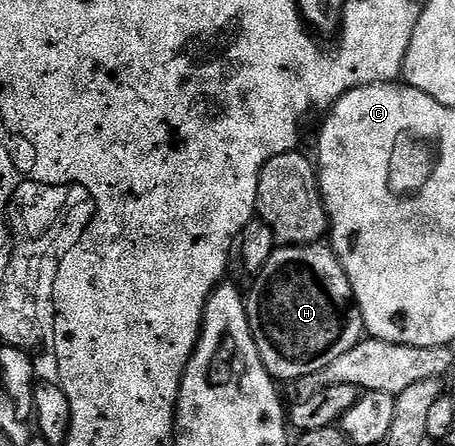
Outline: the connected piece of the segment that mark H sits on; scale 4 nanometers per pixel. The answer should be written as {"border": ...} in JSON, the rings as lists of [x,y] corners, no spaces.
{"border":[[[327,242],[307,243],[301,247],[277,246],[270,261],[266,261],[261,271],[255,272],[253,279],[256,280],[252,288],[246,291],[248,320],[258,353],[273,379],[307,380],[308,376],[324,371],[330,361],[338,361],[342,353],[350,353],[350,349],[365,338],[362,313],[352,297],[352,286]]]}

